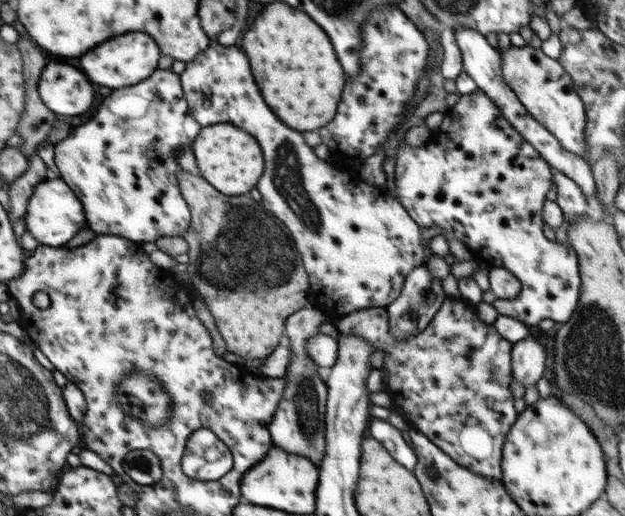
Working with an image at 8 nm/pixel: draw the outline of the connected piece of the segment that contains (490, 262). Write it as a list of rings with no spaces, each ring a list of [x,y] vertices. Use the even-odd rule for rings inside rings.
[[[480,90],[470,94],[460,94],[459,100],[455,105],[445,112],[442,125],[432,132],[432,137],[423,147],[414,148],[408,145],[406,141],[401,140],[396,154],[395,191],[397,191],[398,200],[408,211],[411,219],[424,230],[435,225],[439,226],[456,239],[459,239],[462,243],[465,243],[465,245],[469,246],[469,249],[471,249],[472,261],[477,265],[482,262],[488,269],[503,267],[511,271],[511,273],[515,275],[515,278],[521,282],[521,292],[517,295],[516,299],[497,298],[492,305],[499,314],[515,318],[517,321],[529,325],[529,327],[537,327],[542,319],[552,319],[554,322],[558,321],[559,323],[569,321],[569,318],[573,315],[573,311],[576,310],[577,304],[580,301],[582,279],[576,252],[571,247],[567,247],[557,240],[549,241],[543,231],[543,204],[545,204],[547,198],[546,193],[553,184],[553,169],[549,163],[547,163],[545,159],[541,157],[541,154],[513,128],[511,122],[503,116],[501,108],[499,108],[487,94]]]

